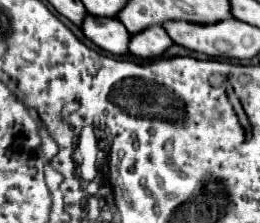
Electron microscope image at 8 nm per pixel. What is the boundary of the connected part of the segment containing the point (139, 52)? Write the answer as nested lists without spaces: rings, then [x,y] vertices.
[[[149,26],[149,30],[141,30],[139,34],[131,34],[129,52],[137,58],[157,58],[161,56],[169,46],[171,38],[161,26]]]

